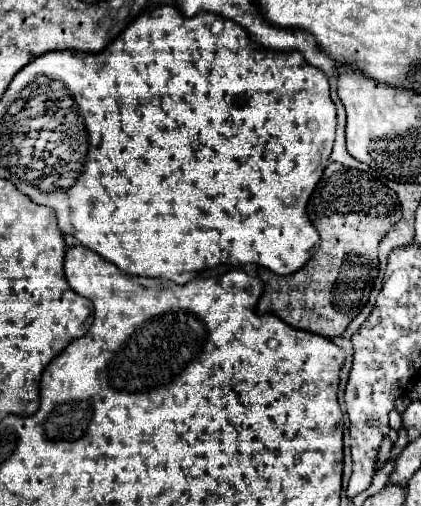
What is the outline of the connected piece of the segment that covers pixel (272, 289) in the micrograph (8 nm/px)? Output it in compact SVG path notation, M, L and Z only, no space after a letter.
M328 163L308 201L308 217L322 237L320 249L294 275L278 277L262 269L260 279L264 281L264 295L258 301L258 311L274 313L290 327L302 331L312 331L330 339L340 337L368 303L378 277L378 243L390 231L398 213L400 203L396 193L380 179L374 179L366 171Z

